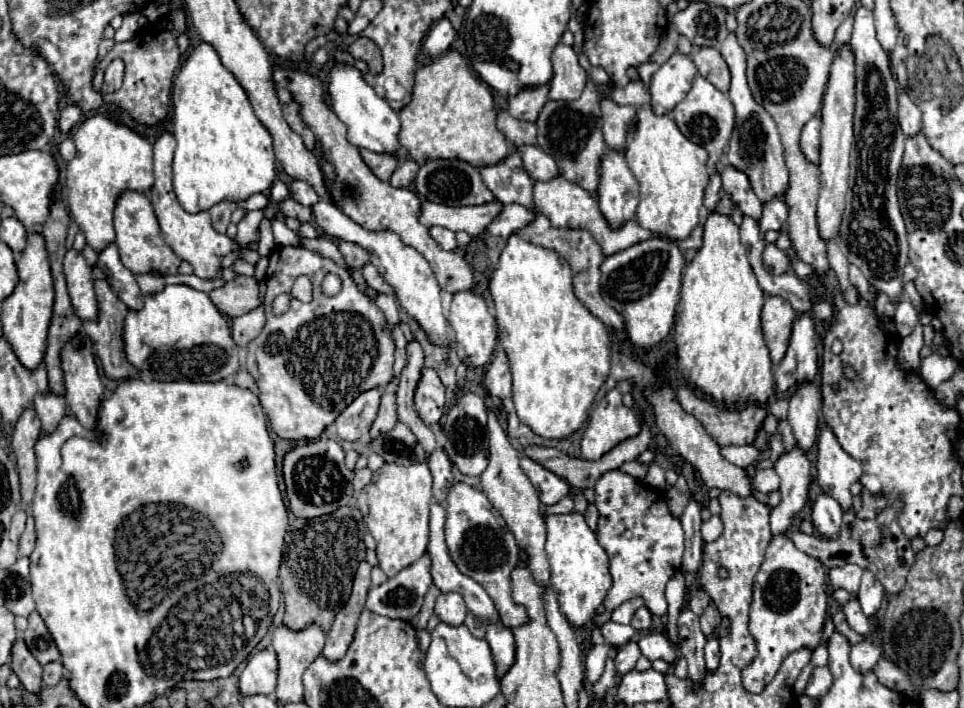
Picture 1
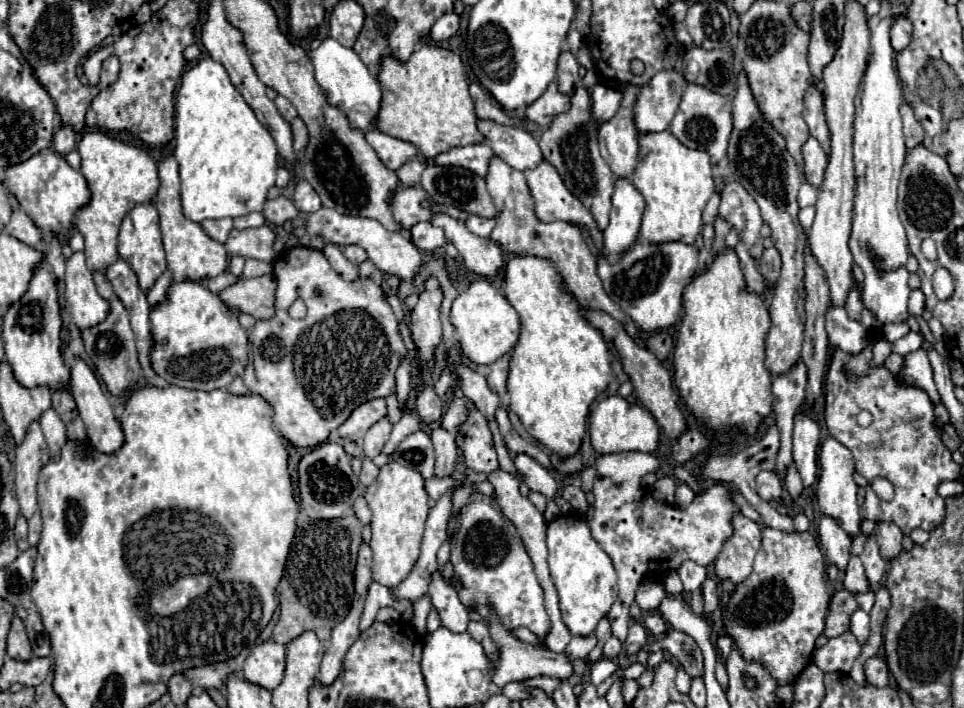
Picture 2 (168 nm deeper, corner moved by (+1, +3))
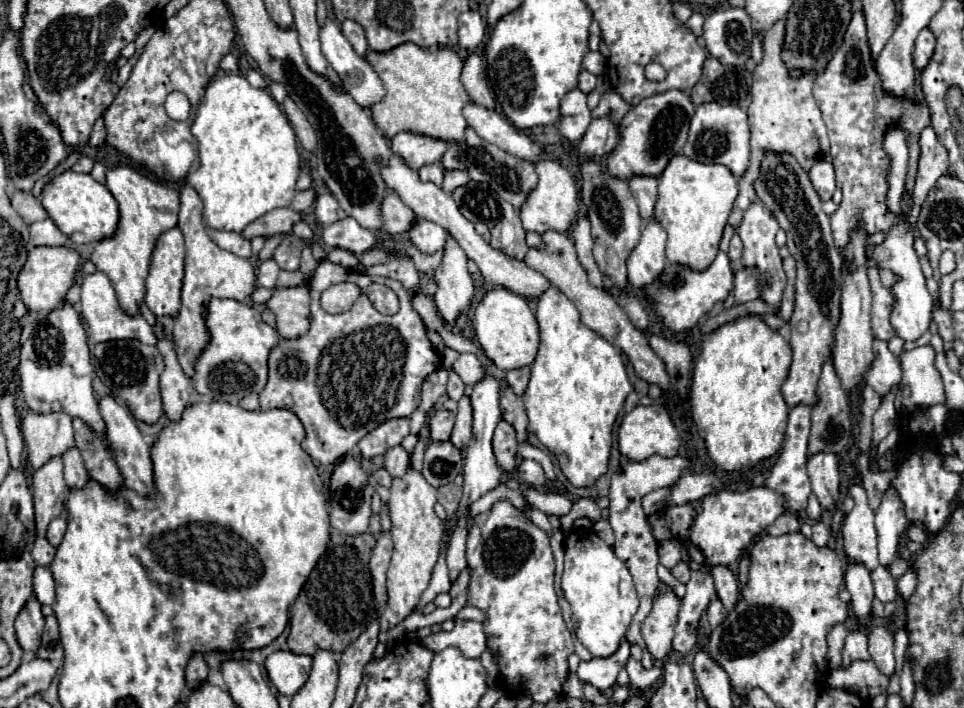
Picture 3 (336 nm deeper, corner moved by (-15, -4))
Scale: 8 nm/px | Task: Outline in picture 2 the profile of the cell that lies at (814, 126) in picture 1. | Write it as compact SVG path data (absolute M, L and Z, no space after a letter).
M810 137L804 147L802 147L802 157L804 157L804 181L810 183L812 187L818 187L824 179L824 171L826 171L826 153L820 147L820 143Z

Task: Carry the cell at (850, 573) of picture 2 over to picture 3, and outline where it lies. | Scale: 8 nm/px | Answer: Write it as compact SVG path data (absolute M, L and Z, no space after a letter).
M878 566L872 570L872 584L876 598L880 602L892 602L896 598L896 580L890 576L890 572L884 566Z

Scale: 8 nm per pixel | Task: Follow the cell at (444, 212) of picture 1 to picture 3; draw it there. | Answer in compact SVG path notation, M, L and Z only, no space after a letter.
M390 192L384 198L382 212L384 212L382 232L390 234L390 236L398 236L398 234L408 232L412 228L412 224L418 220L418 216L412 212L412 208L408 208L396 192Z

